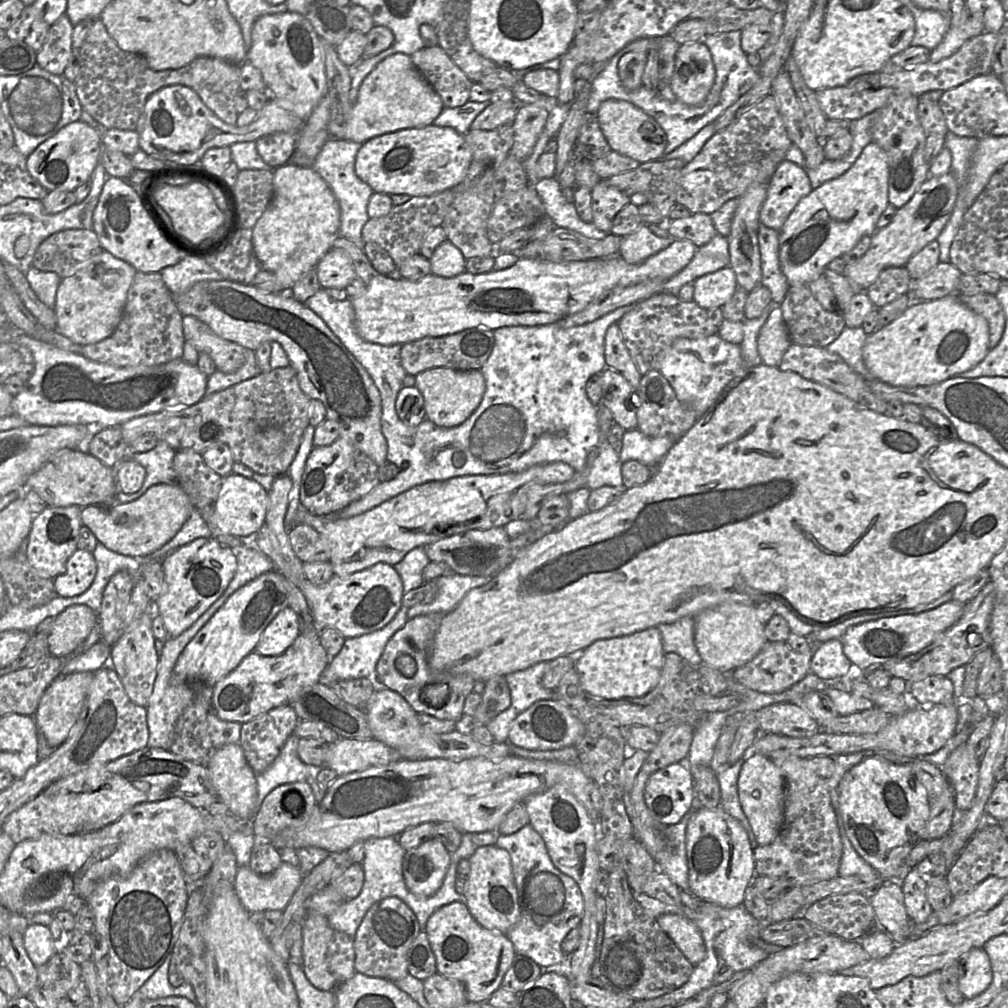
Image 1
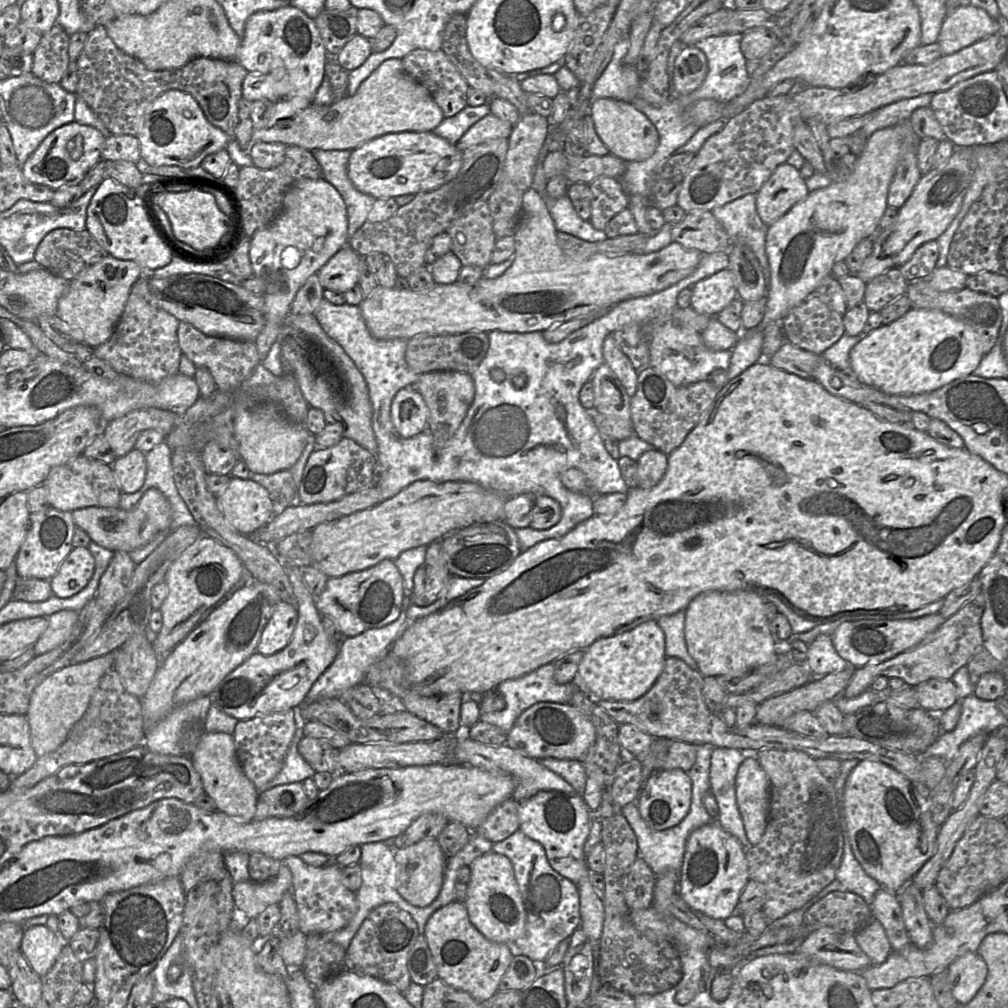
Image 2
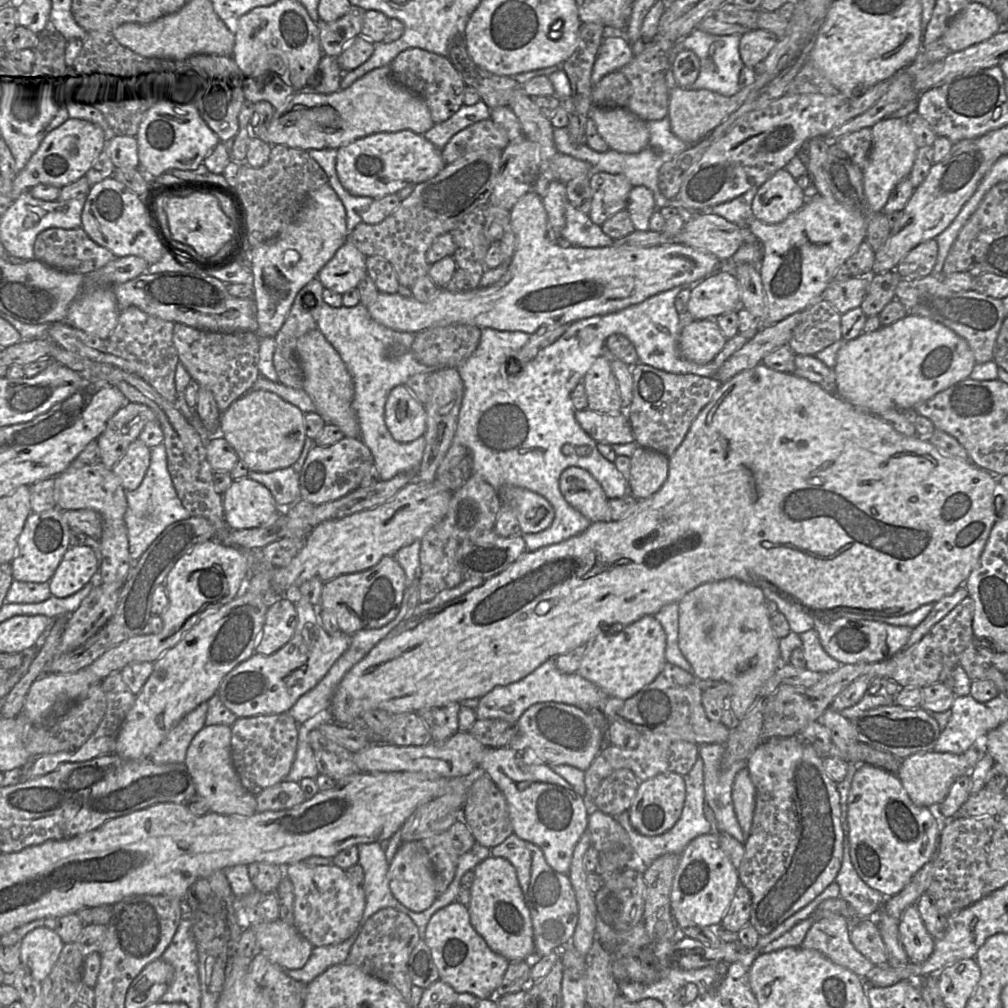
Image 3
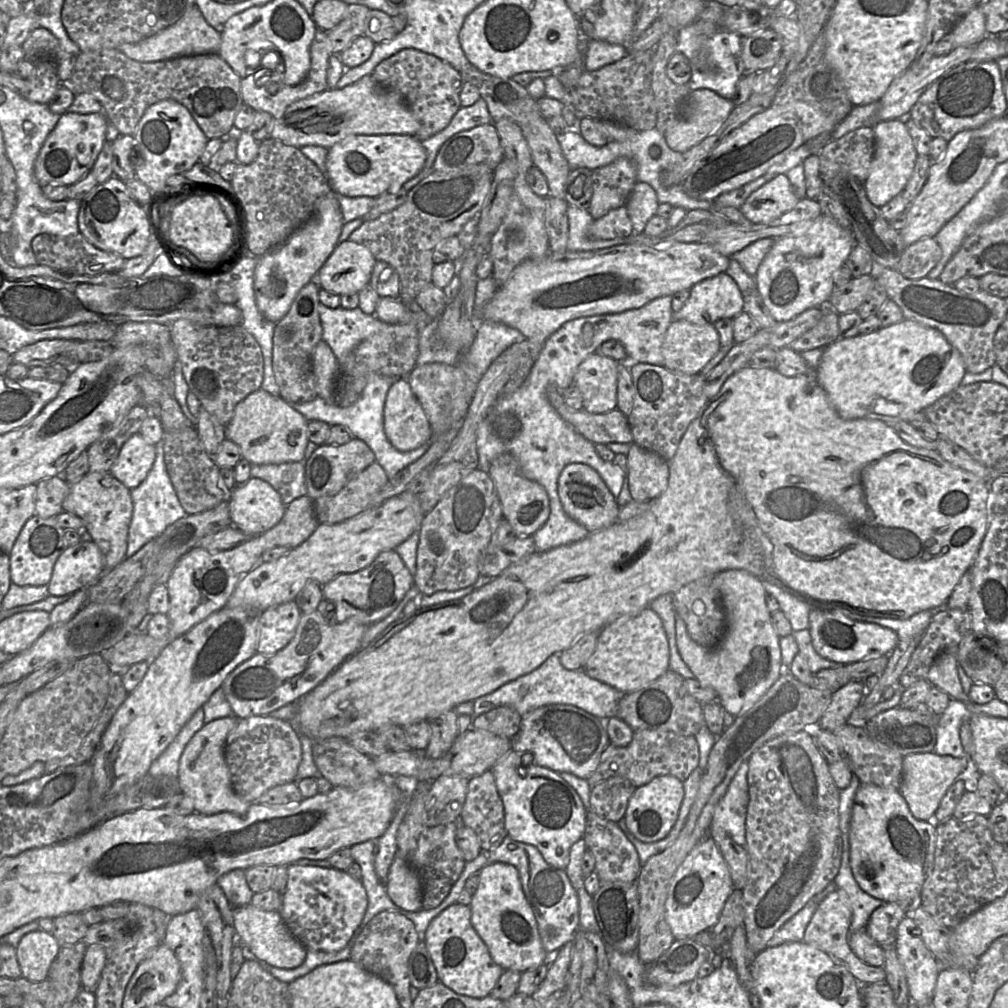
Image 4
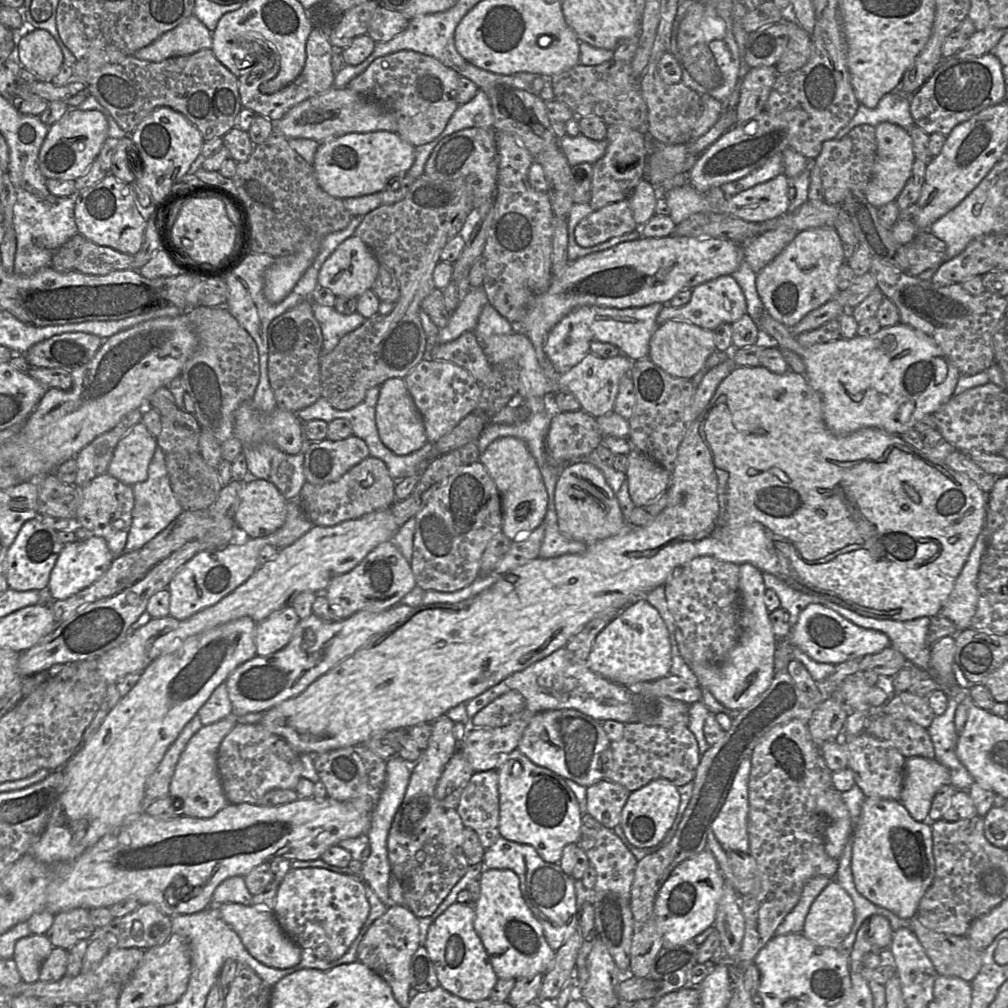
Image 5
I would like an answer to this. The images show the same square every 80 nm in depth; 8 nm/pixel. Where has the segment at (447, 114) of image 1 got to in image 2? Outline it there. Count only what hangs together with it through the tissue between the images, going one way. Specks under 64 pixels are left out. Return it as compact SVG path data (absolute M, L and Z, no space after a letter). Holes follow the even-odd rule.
M488 103L480 106L467 105L456 115L444 118L432 131L435 135L456 144L463 134L476 122L490 113Z

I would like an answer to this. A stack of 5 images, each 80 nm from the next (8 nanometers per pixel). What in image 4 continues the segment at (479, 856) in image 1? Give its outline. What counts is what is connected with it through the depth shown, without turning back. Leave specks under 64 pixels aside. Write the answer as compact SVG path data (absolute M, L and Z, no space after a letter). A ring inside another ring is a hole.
M488 862L478 872L478 887L472 895L471 924L486 944L493 961L504 970L519 972L549 960L543 948L533 910L520 883L518 870L503 862Z

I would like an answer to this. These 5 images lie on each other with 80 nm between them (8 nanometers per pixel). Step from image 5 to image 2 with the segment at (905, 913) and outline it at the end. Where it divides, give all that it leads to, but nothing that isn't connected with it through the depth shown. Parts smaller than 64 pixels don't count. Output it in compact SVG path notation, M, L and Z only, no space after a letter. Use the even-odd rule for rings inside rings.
M860 761L846 780L844 810L852 852L865 873L889 892L899 894L935 851L939 827L931 817L929 792L922 783L910 782L903 774L877 761Z

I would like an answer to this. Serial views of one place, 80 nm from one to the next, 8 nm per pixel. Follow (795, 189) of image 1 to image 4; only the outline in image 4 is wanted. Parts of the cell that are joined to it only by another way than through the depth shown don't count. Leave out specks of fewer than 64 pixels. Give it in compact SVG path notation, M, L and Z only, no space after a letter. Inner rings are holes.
M778 174L752 192L739 210L752 223L769 223L798 202L787 175Z

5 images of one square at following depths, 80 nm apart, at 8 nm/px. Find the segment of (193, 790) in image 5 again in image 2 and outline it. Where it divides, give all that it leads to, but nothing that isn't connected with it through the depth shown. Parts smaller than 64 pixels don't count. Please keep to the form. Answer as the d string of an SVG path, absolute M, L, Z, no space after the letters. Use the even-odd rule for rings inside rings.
M204 732L190 760L201 777L206 795L214 800L217 811L238 821L250 822L254 819L259 791L242 770L232 735Z

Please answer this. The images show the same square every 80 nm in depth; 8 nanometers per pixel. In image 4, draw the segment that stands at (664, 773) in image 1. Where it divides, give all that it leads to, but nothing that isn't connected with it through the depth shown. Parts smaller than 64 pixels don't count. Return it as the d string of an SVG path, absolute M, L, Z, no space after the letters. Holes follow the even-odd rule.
M660 775L647 784L636 787L630 797L624 819L629 831L640 841L646 843L663 839L677 821L684 798L683 782L672 775Z

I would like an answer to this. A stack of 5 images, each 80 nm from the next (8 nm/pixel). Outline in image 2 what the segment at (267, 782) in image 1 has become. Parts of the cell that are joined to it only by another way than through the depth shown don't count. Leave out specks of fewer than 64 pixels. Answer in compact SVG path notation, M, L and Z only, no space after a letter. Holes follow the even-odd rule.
M294 708L294 711L296 732L285 758L283 768L277 776L265 786L265 789L259 791L266 791L270 788L293 782L303 783L305 779L312 778L316 773L298 751L298 743L305 737L303 729L307 721L303 719L303 725L300 726L299 708Z

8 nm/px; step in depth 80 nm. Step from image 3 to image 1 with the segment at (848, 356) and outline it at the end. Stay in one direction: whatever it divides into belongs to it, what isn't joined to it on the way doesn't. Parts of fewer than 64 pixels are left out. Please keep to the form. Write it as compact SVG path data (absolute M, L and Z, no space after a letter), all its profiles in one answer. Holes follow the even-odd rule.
M952 293L911 303L899 317L867 336L862 357L875 379L892 386L917 387L940 383L975 367L989 350L987 320Z

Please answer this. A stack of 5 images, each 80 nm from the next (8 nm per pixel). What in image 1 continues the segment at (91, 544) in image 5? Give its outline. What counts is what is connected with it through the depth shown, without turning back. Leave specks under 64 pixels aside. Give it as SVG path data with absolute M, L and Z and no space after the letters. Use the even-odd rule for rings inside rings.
M75 550L67 560L64 572L53 579L57 595L64 598L81 595L91 586L96 570L92 553Z

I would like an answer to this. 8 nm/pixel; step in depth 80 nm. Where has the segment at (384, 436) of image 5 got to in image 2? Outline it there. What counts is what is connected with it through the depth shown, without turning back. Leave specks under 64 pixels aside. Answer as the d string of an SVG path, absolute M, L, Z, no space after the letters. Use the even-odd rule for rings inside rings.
M411 386L400 389L391 403L391 420L403 438L424 431L428 425L428 407L421 393Z

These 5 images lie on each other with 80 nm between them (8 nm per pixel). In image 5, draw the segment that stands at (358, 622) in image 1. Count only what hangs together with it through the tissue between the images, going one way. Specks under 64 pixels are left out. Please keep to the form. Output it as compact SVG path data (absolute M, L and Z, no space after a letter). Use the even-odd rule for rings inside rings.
M392 541L380 543L351 571L334 577L322 594L334 610L336 620L359 611L381 612L397 605L416 581L409 561Z

